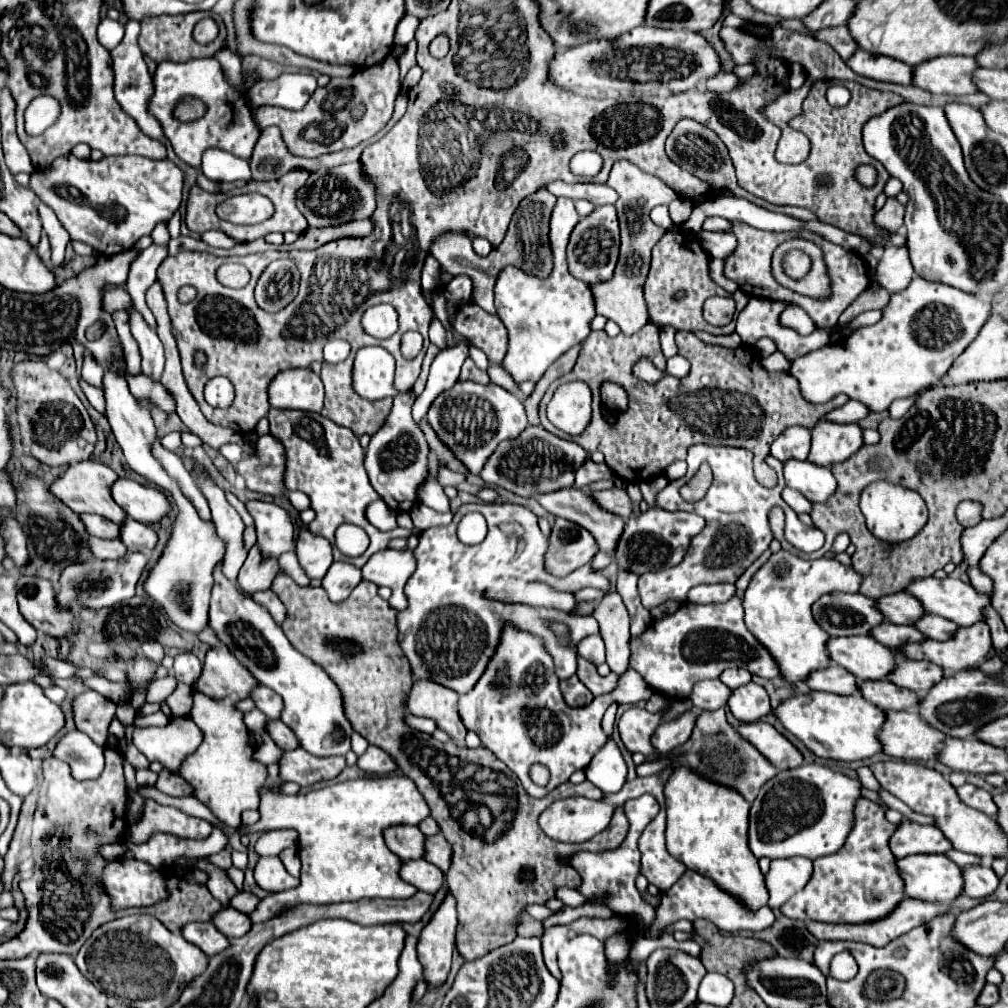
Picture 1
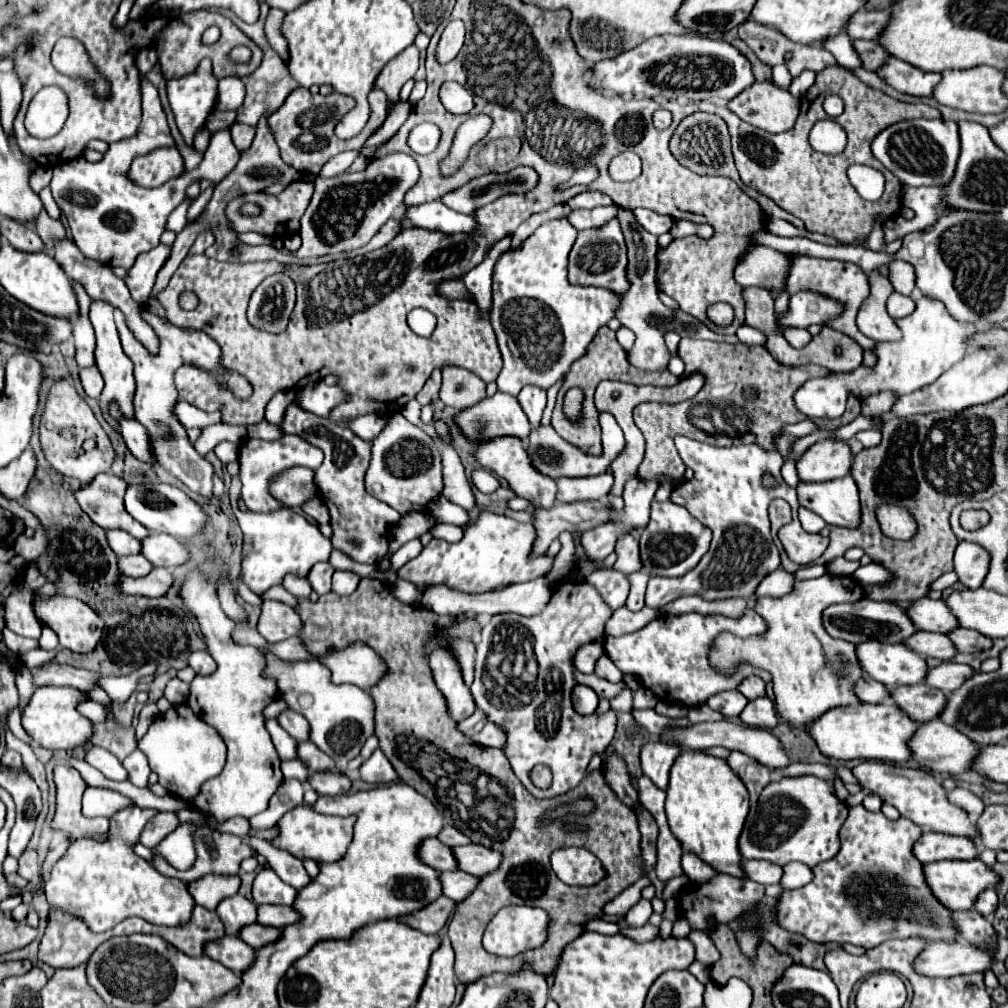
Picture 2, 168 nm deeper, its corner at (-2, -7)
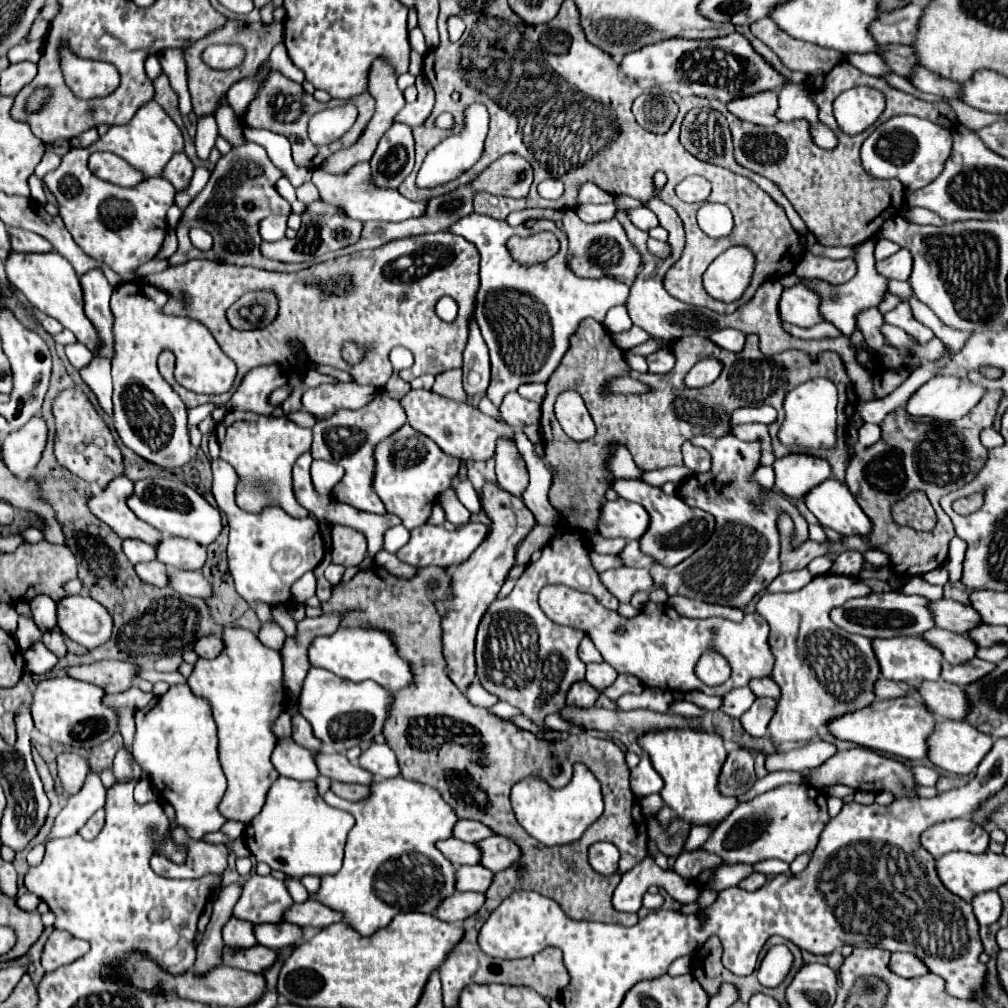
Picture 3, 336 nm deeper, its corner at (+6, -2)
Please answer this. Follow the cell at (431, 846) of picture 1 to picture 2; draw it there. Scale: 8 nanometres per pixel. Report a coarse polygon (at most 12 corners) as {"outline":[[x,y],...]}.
{"outline":[[477,844],[451,848],[457,870],[481,876],[501,854]]}

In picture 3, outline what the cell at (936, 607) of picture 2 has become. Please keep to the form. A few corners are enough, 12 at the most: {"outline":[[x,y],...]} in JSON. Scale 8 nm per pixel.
{"outline":[[953,599],[933,601],[935,623],[953,633],[979,627],[981,615]]}

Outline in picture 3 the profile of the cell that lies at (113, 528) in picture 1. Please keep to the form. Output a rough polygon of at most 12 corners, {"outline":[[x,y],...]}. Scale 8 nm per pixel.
{"outline":[[125,539],[123,551],[133,565],[157,559],[157,547]]}

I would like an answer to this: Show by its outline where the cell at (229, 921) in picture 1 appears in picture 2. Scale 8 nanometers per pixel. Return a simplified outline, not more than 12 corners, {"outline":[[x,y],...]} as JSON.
{"outline":[[249,924],[239,938],[251,948],[265,946],[279,936],[279,928]]}

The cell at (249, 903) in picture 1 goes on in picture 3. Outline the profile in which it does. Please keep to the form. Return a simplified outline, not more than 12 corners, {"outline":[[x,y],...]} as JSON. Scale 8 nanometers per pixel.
{"outline":[[317,899],[293,903],[285,921],[323,929],[343,919]]}

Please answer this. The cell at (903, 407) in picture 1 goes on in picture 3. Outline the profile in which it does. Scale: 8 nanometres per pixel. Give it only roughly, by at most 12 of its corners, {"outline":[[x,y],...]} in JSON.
{"outline":[[933,377],[905,405],[915,419],[961,419],[983,397],[967,377]]}

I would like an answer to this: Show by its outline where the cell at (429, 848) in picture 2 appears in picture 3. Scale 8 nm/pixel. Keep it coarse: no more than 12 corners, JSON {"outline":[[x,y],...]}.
{"outline":[[459,839],[439,841],[437,847],[453,865],[479,865],[481,849]]}

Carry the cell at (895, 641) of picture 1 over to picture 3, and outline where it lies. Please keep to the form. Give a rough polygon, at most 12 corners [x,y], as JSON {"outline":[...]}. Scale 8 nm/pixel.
{"outline":[[931,629],[925,639],[943,651],[951,665],[967,663],[977,653],[971,637]]}

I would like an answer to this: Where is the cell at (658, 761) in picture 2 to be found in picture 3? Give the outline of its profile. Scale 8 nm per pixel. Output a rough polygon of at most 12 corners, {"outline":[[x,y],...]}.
{"outline":[[647,755],[631,769],[631,789],[637,797],[659,793],[663,779]]}

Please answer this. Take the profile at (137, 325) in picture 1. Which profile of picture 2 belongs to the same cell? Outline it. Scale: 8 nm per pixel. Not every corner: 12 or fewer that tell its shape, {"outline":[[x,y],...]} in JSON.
{"outline":[[63,240],[55,256],[91,300],[105,300],[125,314],[133,336],[159,352],[159,336],[141,316],[125,282],[107,264],[85,258]]}

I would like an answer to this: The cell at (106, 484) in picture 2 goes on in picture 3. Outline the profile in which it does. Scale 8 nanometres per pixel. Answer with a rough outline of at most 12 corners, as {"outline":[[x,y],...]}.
{"outline":[[117,477],[89,509],[119,537],[159,545],[163,533],[127,507],[129,477]]}

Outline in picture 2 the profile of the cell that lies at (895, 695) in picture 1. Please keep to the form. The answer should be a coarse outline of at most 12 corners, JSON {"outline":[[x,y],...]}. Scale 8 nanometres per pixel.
{"outline":[[925,684],[889,696],[917,724],[937,718],[945,694]]}

